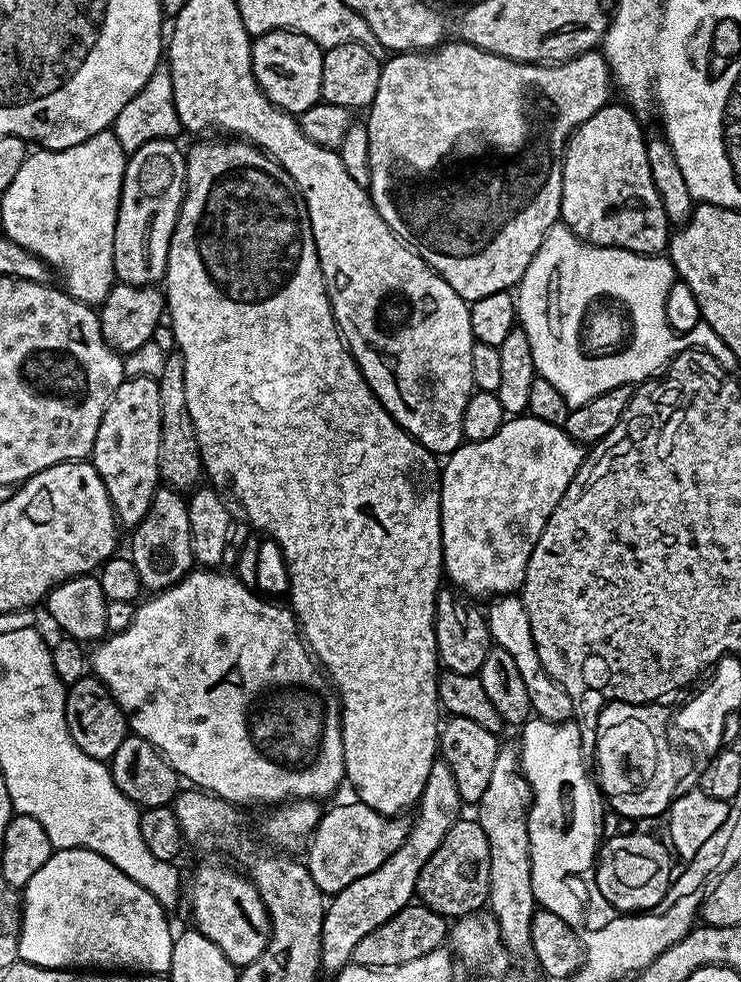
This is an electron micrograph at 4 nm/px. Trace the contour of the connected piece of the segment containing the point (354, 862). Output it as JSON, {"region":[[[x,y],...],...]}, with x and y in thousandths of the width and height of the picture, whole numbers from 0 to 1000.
{"region":[[[484,817],[474,818],[453,819],[444,827],[441,824],[413,859],[413,879],[418,894],[424,894],[429,906],[439,910],[467,906],[472,898],[510,886],[510,882],[516,882],[516,878],[521,878],[521,874],[526,874],[532,866],[541,864],[551,852],[553,839],[549,834],[545,836],[545,833],[517,831],[499,821]]]}

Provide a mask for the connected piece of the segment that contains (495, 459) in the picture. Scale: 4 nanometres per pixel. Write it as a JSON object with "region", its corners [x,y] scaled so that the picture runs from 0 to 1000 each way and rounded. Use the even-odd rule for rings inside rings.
{"region":[[[703,422],[682,427],[680,433],[672,438],[672,442],[667,442],[663,446],[656,446],[655,448],[633,448],[622,451],[621,455],[614,456],[598,469],[596,480],[592,482],[594,547],[596,548],[596,564],[599,565],[598,586],[603,588],[603,590],[606,587],[606,589],[611,591],[609,594],[614,596],[622,604],[630,605],[637,609],[644,609],[642,607],[673,609],[676,607],[700,604],[707,597],[710,576],[715,572],[715,564],[721,564],[721,556],[726,552],[726,548],[731,548],[731,540],[737,536],[742,523],[748,523],[748,519],[753,515],[758,503],[764,503],[769,491],[780,483],[783,476],[788,474],[789,463],[791,460],[785,453],[771,448],[771,446],[761,441],[757,433],[731,430],[731,426],[717,422]]]}

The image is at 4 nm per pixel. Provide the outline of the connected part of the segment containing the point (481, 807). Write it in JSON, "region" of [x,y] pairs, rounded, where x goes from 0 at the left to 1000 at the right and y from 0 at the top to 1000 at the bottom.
{"region":[[[676,761],[672,772],[667,772],[667,788],[656,800],[645,820],[645,834],[650,845],[656,845],[656,857],[661,857],[661,906],[657,924],[672,939],[677,959],[692,975],[713,974],[718,967],[715,959],[715,939],[726,924],[718,901],[718,883],[715,882],[715,853],[713,852],[713,820],[718,817],[718,802],[702,785],[702,767],[695,761]]]}

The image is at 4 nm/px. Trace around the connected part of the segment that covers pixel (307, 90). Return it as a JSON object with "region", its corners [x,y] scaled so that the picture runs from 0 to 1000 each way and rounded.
{"region":[[[370,31],[340,41],[340,74],[362,103],[379,114],[404,116],[433,105],[439,50],[401,33]]]}

